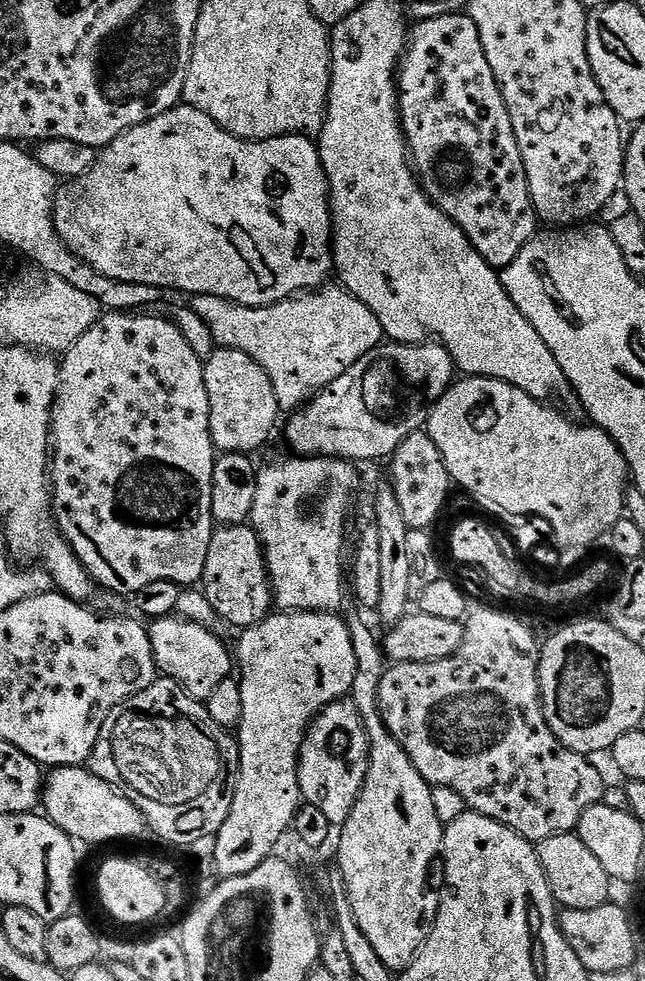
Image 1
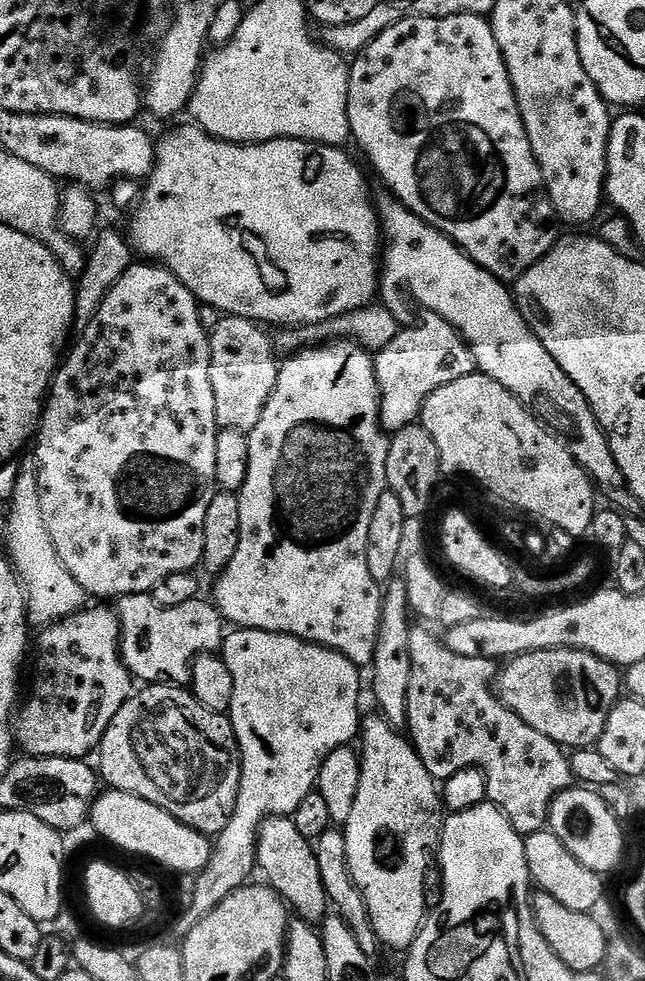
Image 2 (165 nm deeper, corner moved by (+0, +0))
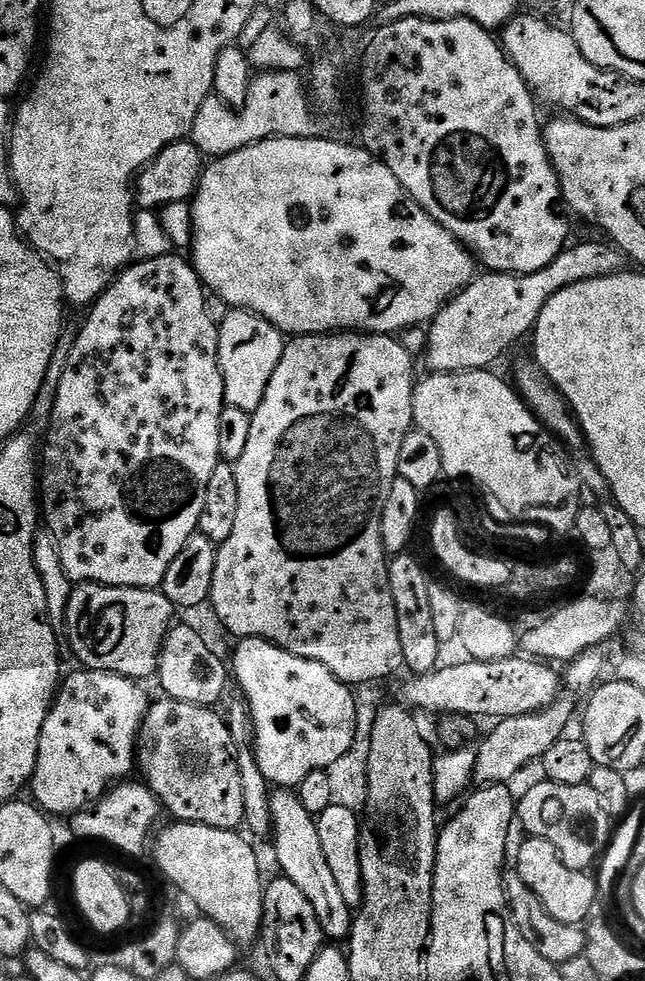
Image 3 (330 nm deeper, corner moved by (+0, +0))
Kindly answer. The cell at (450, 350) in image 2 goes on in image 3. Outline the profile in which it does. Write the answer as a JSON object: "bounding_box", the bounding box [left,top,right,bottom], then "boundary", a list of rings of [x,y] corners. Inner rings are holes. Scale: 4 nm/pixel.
{"bounding_box":[426,242,625,374],"boundary":[[[587,242],[572,249],[564,249],[558,254],[558,258],[554,258],[554,262],[550,262],[550,266],[534,270],[534,274],[515,276],[505,272],[485,271],[477,275],[427,325],[426,357],[428,356],[428,364],[432,367],[429,369],[436,374],[491,369],[492,363],[507,348],[514,347],[527,332],[529,335],[535,329],[546,302],[550,302],[550,298],[554,298],[558,290],[574,282],[609,276],[625,267],[625,257],[611,243],[603,243]]]}

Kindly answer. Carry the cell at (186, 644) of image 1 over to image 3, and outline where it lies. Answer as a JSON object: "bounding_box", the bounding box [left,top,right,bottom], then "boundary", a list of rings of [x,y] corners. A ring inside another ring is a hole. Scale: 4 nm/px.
{"bounding_box":[62,583,174,682],"boundary":[[[81,583],[72,589],[62,627],[68,631],[68,644],[85,669],[117,672],[119,676],[144,682],[147,676],[157,675],[160,651],[169,628],[174,624],[172,615],[172,603],[165,598],[163,591]]]}

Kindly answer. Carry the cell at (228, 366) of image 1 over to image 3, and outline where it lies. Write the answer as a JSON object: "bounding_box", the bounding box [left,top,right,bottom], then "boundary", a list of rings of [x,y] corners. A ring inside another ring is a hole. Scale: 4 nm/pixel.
{"bounding_box":[218,310,286,414],"boundary":[[[239,310],[229,311],[218,327],[218,362],[224,383],[224,403],[250,414],[256,412],[258,406],[262,406],[262,398],[266,398],[266,386],[270,386],[274,370],[278,370],[286,343],[285,333],[266,322],[266,318]]]}

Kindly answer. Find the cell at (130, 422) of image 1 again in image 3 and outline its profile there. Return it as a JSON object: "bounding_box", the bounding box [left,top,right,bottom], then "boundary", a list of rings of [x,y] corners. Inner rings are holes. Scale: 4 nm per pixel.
{"bounding_box":[38,254,226,589],"boundary":[[[169,254],[150,258],[147,262],[132,262],[125,267],[91,305],[88,321],[78,328],[70,358],[66,358],[62,382],[58,382],[52,416],[46,423],[48,441],[42,444],[38,456],[38,504],[42,509],[43,523],[62,558],[62,566],[73,582],[105,584],[111,588],[159,589],[166,578],[166,570],[170,570],[170,562],[178,558],[178,550],[186,546],[191,536],[197,535],[198,517],[202,515],[202,501],[206,499],[206,482],[210,482],[214,466],[222,463],[218,450],[218,422],[226,405],[218,362],[220,329],[208,313],[206,289],[200,282],[200,275],[185,257],[183,260],[180,256],[183,255]]]}

